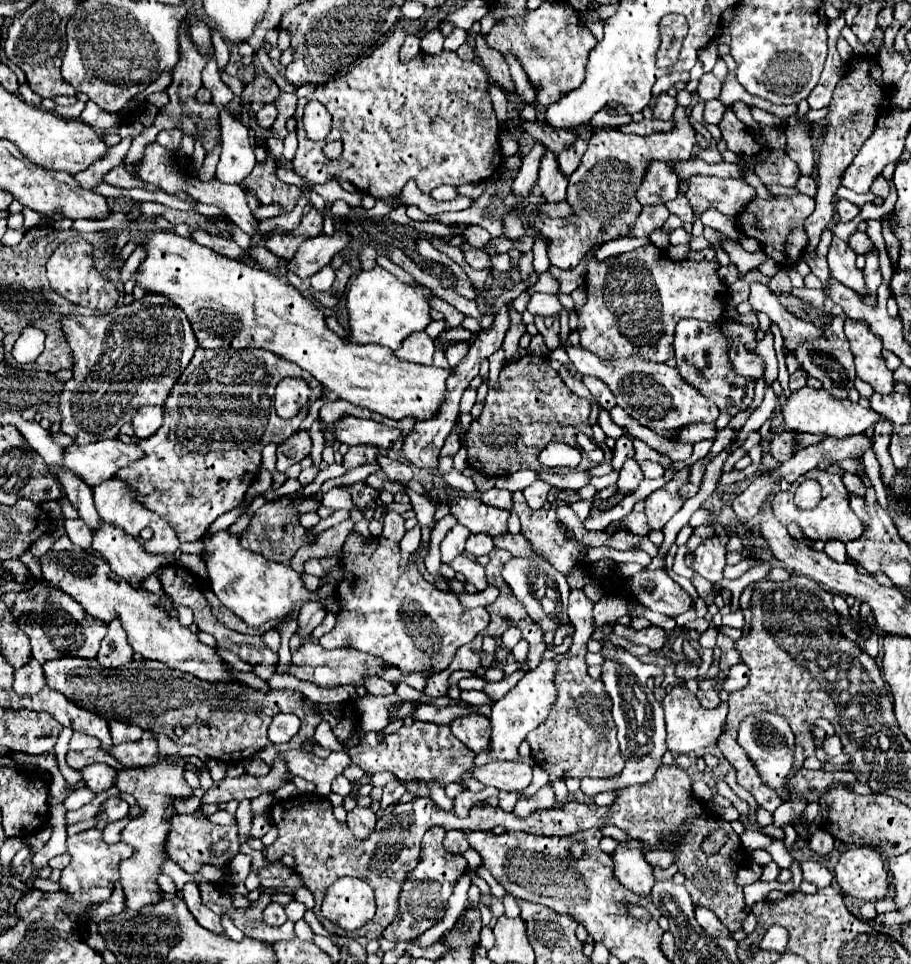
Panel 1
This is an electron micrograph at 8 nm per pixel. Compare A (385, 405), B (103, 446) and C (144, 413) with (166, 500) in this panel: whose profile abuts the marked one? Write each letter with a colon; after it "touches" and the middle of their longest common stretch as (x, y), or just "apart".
A: touches (273, 353)
B: touches (132, 461)
C: touches (157, 430)

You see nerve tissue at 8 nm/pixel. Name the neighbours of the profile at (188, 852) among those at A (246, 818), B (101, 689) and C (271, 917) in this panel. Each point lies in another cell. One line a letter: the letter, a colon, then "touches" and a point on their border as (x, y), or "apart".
A: touches (238, 838)
B: apart
C: apart

